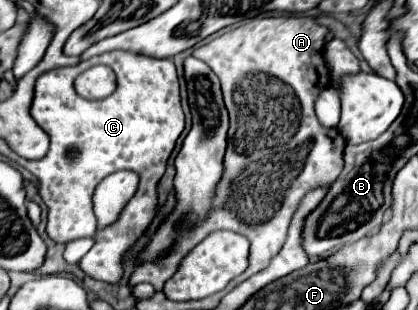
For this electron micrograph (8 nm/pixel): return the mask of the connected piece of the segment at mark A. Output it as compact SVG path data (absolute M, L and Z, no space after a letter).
M264 17L254 19L246 25L240 25L210 43L198 47L192 55L204 63L218 75L224 93L224 105L230 113L230 131L228 131L228 149L224 157L224 177L216 189L216 197L212 203L212 215L208 215L200 225L184 231L182 227L180 237L172 253L162 259L160 263L144 263L138 267L128 281L150 283L156 291L162 291L164 283L178 271L180 261L212 231L230 229L236 231L250 241L250 267L236 277L236 283L246 281L248 277L266 269L272 257L282 249L286 241L286 233L292 221L294 211L298 209L300 199L316 189L318 185L332 185L336 177L342 173L344 167L344 145L346 139L336 129L326 129L320 125L314 113L314 101L323 88L330 85L330 72L324 61L322 51L326 43L328 29L318 25L312 17Z

